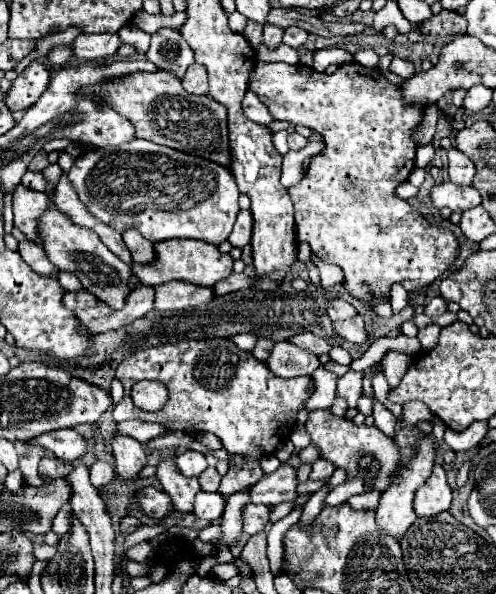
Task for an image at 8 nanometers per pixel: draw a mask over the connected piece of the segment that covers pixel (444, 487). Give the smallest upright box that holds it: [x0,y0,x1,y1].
[414,465,452,517]

